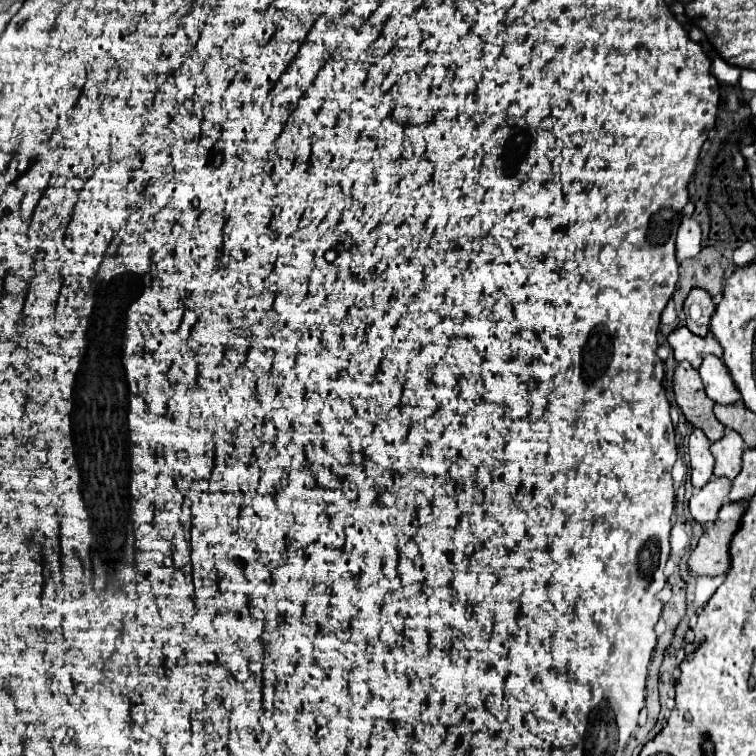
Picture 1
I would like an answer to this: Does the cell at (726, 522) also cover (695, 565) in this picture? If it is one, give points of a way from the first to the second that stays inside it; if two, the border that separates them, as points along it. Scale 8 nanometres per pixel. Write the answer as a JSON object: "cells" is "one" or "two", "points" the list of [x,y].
{"cells":"one","points":[[716,547]]}

